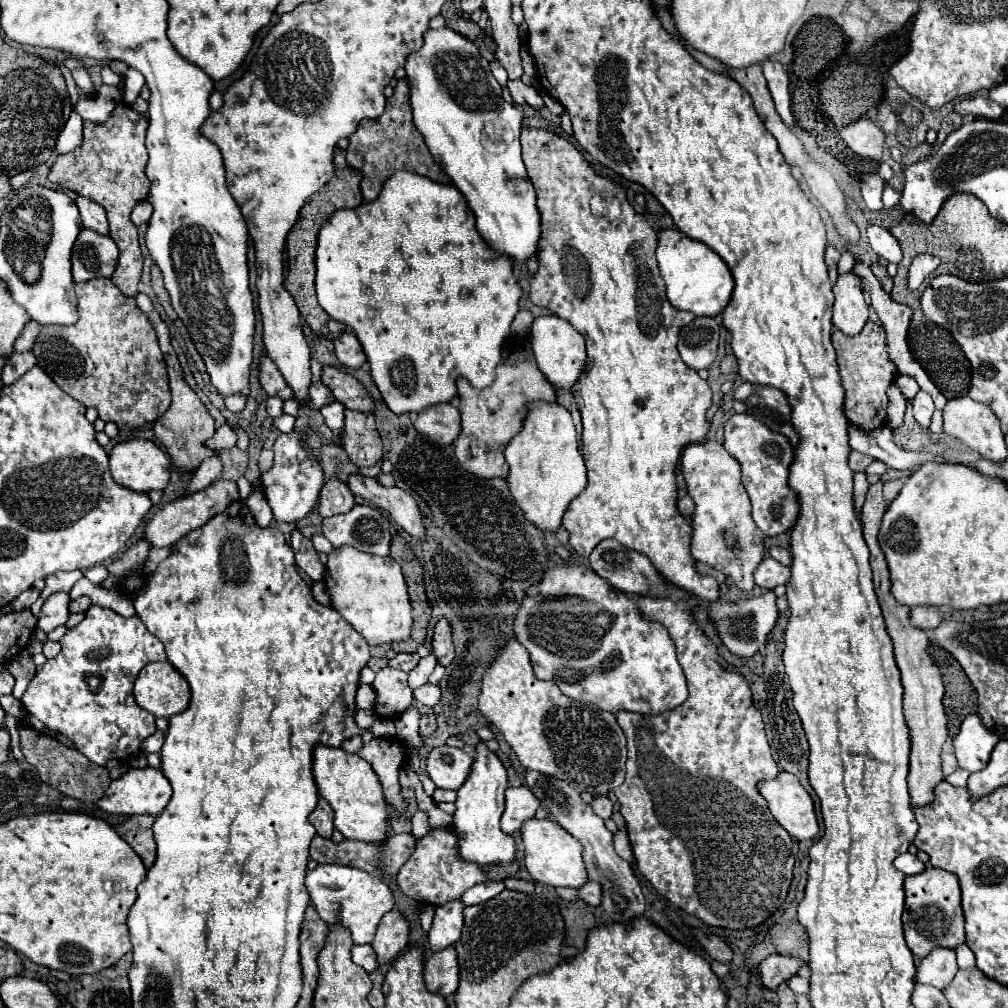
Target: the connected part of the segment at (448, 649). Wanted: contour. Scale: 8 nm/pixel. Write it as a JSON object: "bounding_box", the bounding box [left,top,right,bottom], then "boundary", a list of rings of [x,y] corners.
{"bounding_box":[434,618,454,666],"boundary":[[[440,618],[434,626],[434,654],[440,664],[448,666],[454,660],[454,642],[452,642],[452,624],[446,618]]]}

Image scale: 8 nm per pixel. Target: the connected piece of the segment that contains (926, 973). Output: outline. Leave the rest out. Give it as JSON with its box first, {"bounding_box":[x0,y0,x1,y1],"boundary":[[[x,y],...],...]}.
{"bounding_box":[916,948,958,990],"boundary":[[[936,948],[934,952],[930,952],[930,956],[918,962],[916,980],[920,984],[930,984],[942,990],[952,982],[956,972],[958,972],[956,952],[950,948]]]}

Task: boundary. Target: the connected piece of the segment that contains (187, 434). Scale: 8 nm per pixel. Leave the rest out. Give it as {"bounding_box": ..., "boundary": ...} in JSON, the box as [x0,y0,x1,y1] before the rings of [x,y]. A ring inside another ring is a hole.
{"bounding_box":[136,294,216,474],"boundary":[[[138,294],[136,296],[136,304],[138,308],[146,314],[146,318],[152,322],[156,334],[158,334],[158,342],[160,342],[160,350],[164,352],[166,356],[166,362],[168,362],[168,378],[170,378],[170,392],[172,392],[172,404],[170,408],[162,414],[162,418],[156,420],[154,424],[154,434],[162,440],[170,460],[172,460],[172,466],[178,470],[178,474],[190,474],[194,470],[198,470],[198,466],[202,464],[202,460],[210,458],[214,452],[210,448],[204,446],[204,440],[210,438],[214,432],[216,432],[216,422],[214,418],[208,414],[206,406],[200,402],[200,398],[196,396],[196,392],[186,384],[184,380],[184,374],[182,374],[182,368],[180,368],[180,362],[178,362],[178,356],[170,344],[170,332],[168,332],[168,326],[162,322],[158,310],[154,308],[152,300],[146,296],[146,294]]]}

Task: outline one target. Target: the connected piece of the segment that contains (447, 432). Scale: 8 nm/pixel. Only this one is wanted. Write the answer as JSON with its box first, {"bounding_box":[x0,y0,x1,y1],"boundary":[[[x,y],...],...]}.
{"bounding_box":[414,402,460,444],"boundary":[[[450,402],[430,406],[424,412],[418,412],[414,428],[438,444],[452,444],[460,434],[460,412]]]}

